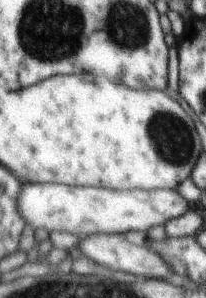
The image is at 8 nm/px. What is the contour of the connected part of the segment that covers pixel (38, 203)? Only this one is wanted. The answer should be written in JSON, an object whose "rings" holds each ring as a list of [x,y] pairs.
{"rings":[[[24,184],[17,196],[17,210],[34,229],[44,227],[48,232],[62,232],[76,236],[89,234],[124,234],[126,231],[148,231],[182,215],[186,201],[174,189],[113,190],[67,186],[64,184]]]}

